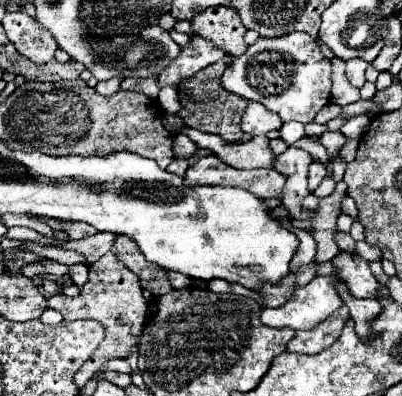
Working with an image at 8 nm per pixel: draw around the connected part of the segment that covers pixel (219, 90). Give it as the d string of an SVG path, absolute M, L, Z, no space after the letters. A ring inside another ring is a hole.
M225 55L221 61L217 61L215 65L205 67L203 71L195 73L193 77L187 77L181 81L181 85L177 87L179 93L179 117L183 119L183 123L187 127L205 131L205 133L215 133L219 137L223 137L227 143L239 143L243 139L243 131L241 131L241 115L247 109L249 101L245 101L243 97L237 97L235 93L229 93L223 85L221 85L221 77L223 71L233 63L231 55Z

